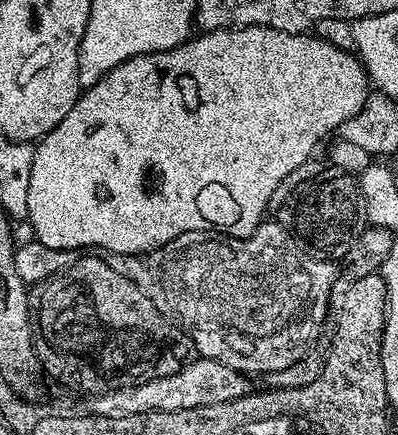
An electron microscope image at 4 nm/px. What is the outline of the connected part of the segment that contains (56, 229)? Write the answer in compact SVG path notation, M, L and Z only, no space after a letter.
M223 28L213 32L200 32L177 48L124 60L114 66L114 70L107 72L97 84L81 91L70 114L66 114L66 118L62 118L62 122L58 122L58 126L54 126L54 130L46 133L35 145L34 166L30 172L27 223L32 224L36 231L35 239L47 248L96 250L96 247L100 247L105 248L105 253L117 252L123 256L149 252L178 238L178 234L183 232L218 232L225 236L248 236L265 219L264 212L269 211L271 195L282 178L313 159L312 151L315 150L316 143L324 139L327 141L347 119L362 110L369 97L370 81L359 56L346 50L338 50L338 46L330 46L330 42L318 39L315 34L290 34L273 28Z

